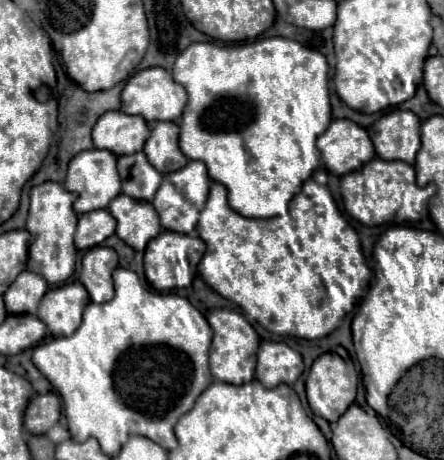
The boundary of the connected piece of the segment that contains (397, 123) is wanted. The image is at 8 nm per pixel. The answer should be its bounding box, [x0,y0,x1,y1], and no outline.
[367,109,421,165]

